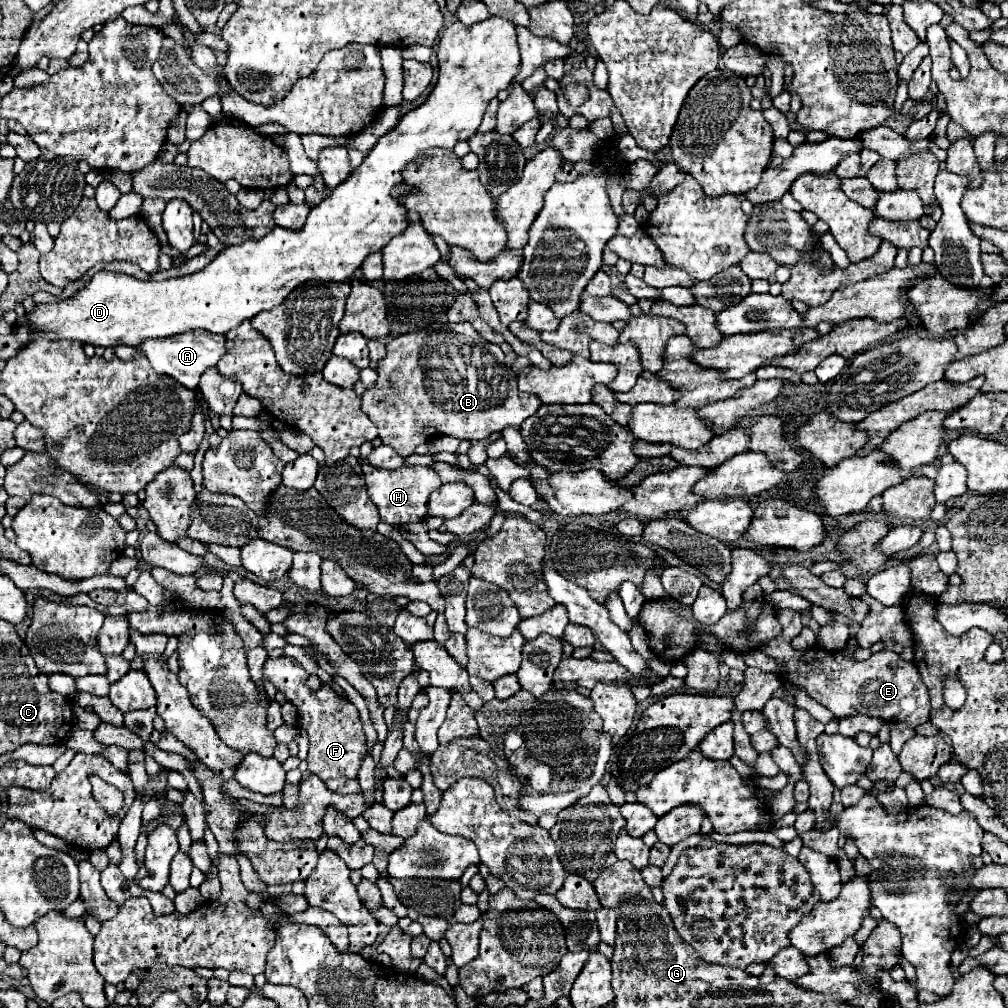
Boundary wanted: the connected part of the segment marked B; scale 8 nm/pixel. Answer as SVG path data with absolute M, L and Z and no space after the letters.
M444 326L434 332L408 332L400 334L386 344L386 358L378 364L378 382L362 396L362 410L376 424L378 436L384 444L396 448L400 456L410 456L418 444L426 438L444 434L464 440L480 440L492 432L500 432L506 426L520 426L540 408L540 398L520 392L516 378L500 378L504 370L510 370L504 362L504 352L488 342L478 342L470 334L456 334L456 328Z

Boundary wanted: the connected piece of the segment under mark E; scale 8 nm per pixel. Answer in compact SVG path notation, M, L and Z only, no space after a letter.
M780 610L778 618L782 624L780 638L770 640L760 650L778 660L784 682L806 688L806 692L824 704L836 718L864 714L890 722L904 722L910 728L918 728L930 720L928 688L920 680L920 674L912 662L904 662L896 652L888 650L876 652L862 662L852 660L844 650L826 652L822 648L810 648L806 652L798 652L790 646L790 640L802 630L800 612Z

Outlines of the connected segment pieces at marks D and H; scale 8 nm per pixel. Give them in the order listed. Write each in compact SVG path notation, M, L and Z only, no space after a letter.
M492 16L484 22L464 26L462 22L454 22L448 26L438 42L438 66L440 76L434 86L434 90L428 94L426 102L420 104L416 110L404 114L398 124L380 136L376 146L368 152L364 162L342 182L338 184L328 198L324 198L318 206L310 210L310 216L306 224L292 232L274 226L262 240L246 240L240 246L224 248L206 268L182 276L182 278L168 278L162 282L156 280L136 280L126 274L116 272L96 272L94 278L78 290L72 298L66 298L62 302L52 304L36 304L32 312L24 314L24 324L30 334L46 336L56 334L58 338L66 340L78 340L82 344L102 346L102 348L116 348L120 344L126 346L140 346L140 340L146 338L166 338L174 336L186 330L202 328L212 334L226 334L228 330L236 328L244 320L250 320L262 310L272 310L278 304L284 302L284 298L302 282L308 282L312 278L316 280L336 280L344 282L346 278L352 278L354 272L360 268L364 258L372 252L378 252L388 244L388 240L408 226L408 210L404 208L402 200L392 196L392 190L402 182L402 170L408 164L422 164L426 156L422 150L430 148L446 148L452 150L460 138L468 140L472 134L476 134L482 116L486 112L488 102L498 94L498 90L508 88L516 70L520 64L520 52L516 44L516 30L514 24Z
M362 460L362 472L366 478L366 490L372 502L378 506L380 518L388 524L424 520L428 496L432 490L436 490L442 484L436 472L426 466L402 466L400 470L384 470L384 468L370 466L366 460Z

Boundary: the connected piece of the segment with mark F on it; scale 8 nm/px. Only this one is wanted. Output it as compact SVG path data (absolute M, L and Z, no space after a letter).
M288 656L268 658L264 662L264 678L268 678L276 690L280 690L286 700L294 702L298 708L300 724L306 726L306 732L310 736L310 750L308 750L308 770L336 794L356 794L360 792L358 786L358 768L362 764L362 758L368 754L366 736L358 718L358 710L354 704L344 700L340 694L336 694L330 686L324 686L318 692L310 692L306 686L308 672Z

